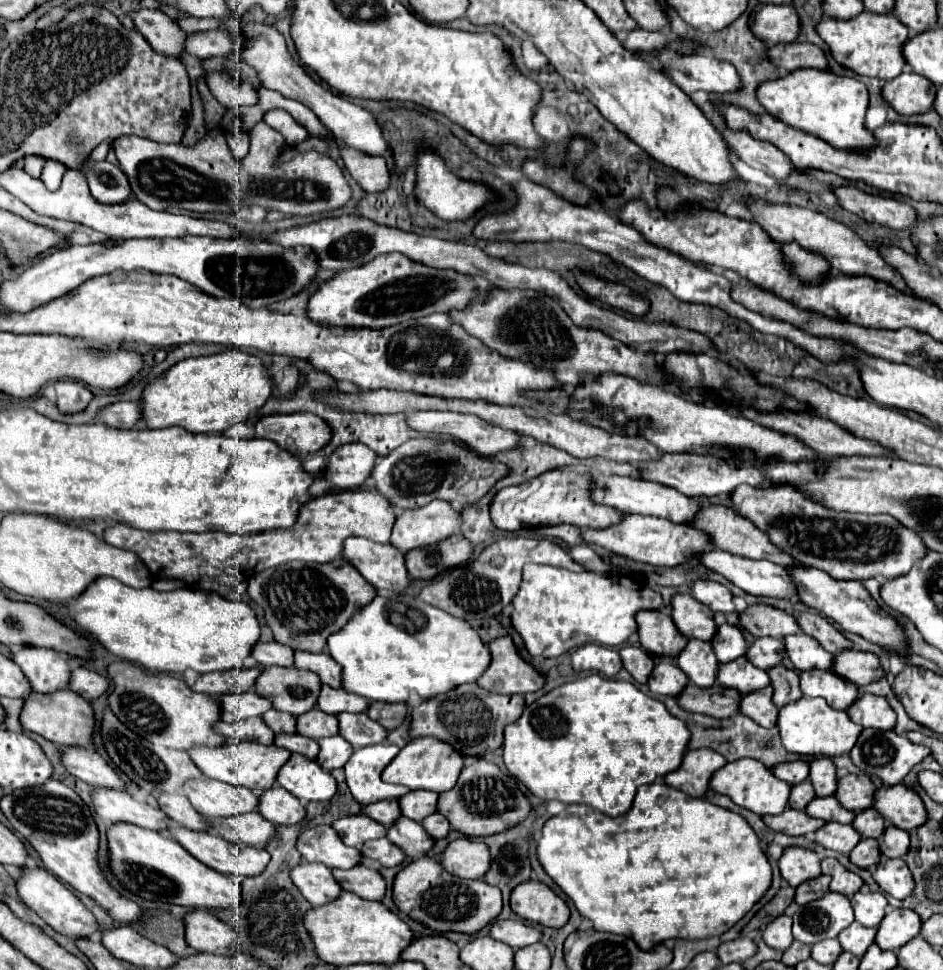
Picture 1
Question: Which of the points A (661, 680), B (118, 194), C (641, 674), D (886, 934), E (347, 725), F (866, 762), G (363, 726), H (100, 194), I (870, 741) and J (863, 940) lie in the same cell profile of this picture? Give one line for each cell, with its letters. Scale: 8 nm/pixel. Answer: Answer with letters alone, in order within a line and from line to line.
A
B H
C
D
E G
F I
J

